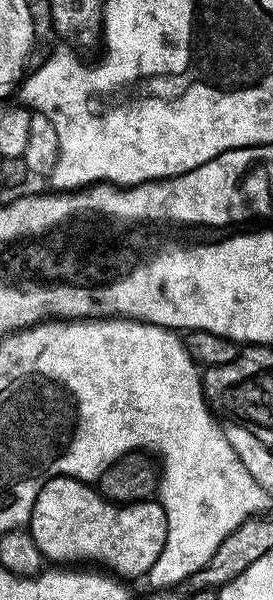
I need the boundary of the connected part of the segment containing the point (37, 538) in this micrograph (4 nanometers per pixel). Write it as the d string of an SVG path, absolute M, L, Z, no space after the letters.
M57 476L44 482L40 494L36 494L28 531L36 546L40 546L43 557L55 565L97 566L123 581L131 582L137 576L149 577L152 566L156 566L156 558L160 558L160 550L164 550L168 522L157 499L141 500L138 504L114 504L111 500L104 499L97 487L85 480Z

